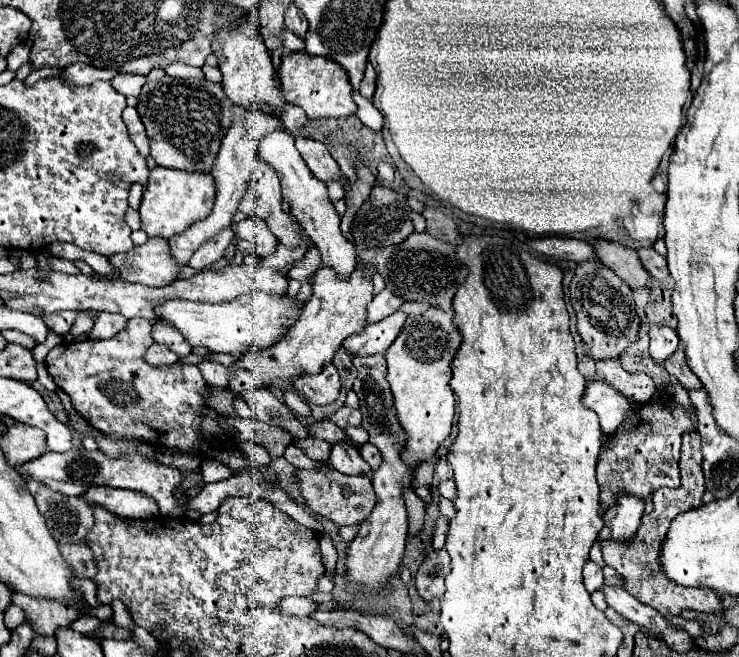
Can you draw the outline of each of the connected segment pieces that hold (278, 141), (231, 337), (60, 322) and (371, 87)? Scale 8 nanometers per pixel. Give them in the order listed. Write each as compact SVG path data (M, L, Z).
M277 129L277 131L269 133L259 143L259 155L267 163L271 163L275 167L275 171L279 173L283 201L287 201L291 205L291 215L301 223L305 235L319 247L321 257L323 257L323 265L331 267L337 273L337 277L349 277L357 265L355 245L343 237L343 233L339 229L339 215L327 197L327 187L321 179L317 179L309 171L309 167L301 159L299 151L295 149L293 135L287 133L285 129Z
M251 293L241 295L225 303L201 303L171 299L159 305L159 319L171 321L193 347L207 347L217 353L231 353L235 357L247 353L247 349L267 349L275 345L285 331L299 319L301 303L287 295Z
M57 311L57 313L51 313L51 315L45 315L43 321L47 323L49 329L53 329L55 333L59 335L67 335L73 321L75 321L75 311Z
M369 63L367 69L365 69L365 77L363 77L363 81L361 81L359 93L361 93L363 97L367 97L367 99L371 99L373 93L375 93L375 71L373 71L371 63Z

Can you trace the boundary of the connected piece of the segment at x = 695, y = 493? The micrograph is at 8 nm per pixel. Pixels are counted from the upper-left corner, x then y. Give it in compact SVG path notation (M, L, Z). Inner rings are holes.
M685 431L683 433L683 445L681 445L681 487L679 489L657 489L653 493L653 511L645 513L641 519L641 525L631 541L607 541L597 539L603 561L613 567L621 579L625 591L629 591L633 597L643 601L645 605L657 609L661 615L681 615L683 609L693 609L701 613L723 613L723 605L719 595L713 589L699 589L699 587L683 587L675 581L667 579L667 575L661 569L659 557L661 557L661 545L665 541L665 535L669 531L669 523L683 511L697 509L703 505L703 493L705 493L705 481L701 471L701 439L697 431Z

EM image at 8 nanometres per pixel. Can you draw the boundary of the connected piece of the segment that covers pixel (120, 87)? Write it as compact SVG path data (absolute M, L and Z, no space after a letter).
M123 73L121 77L115 77L115 81L111 81L111 85L115 85L115 89L123 95L133 95L139 97L141 87L147 83L145 75L135 75L135 73Z

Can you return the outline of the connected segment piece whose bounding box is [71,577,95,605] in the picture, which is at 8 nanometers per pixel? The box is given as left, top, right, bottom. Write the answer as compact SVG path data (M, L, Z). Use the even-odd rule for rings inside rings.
M73 579L71 583L77 591L81 591L83 599L89 603L89 605L95 605L95 583L91 579Z

